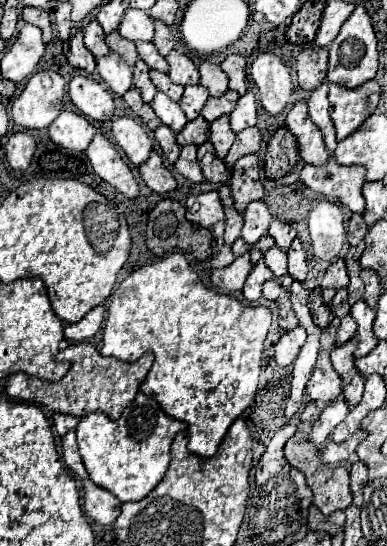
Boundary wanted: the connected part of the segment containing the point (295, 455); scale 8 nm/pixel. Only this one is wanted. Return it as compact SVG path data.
M312 400L306 404L306 408L300 414L300 424L298 424L296 434L284 446L284 454L286 454L286 460L294 468L298 468L300 472L304 472L306 484L314 492L314 506L318 506L324 514L330 514L334 510L344 510L352 502L352 492L350 492L350 474L348 474L348 470L346 468L344 470L342 468L330 468L328 464L324 464L322 458L320 458L320 450L308 440L310 428L318 420L320 412L322 412L320 404L312 404Z

